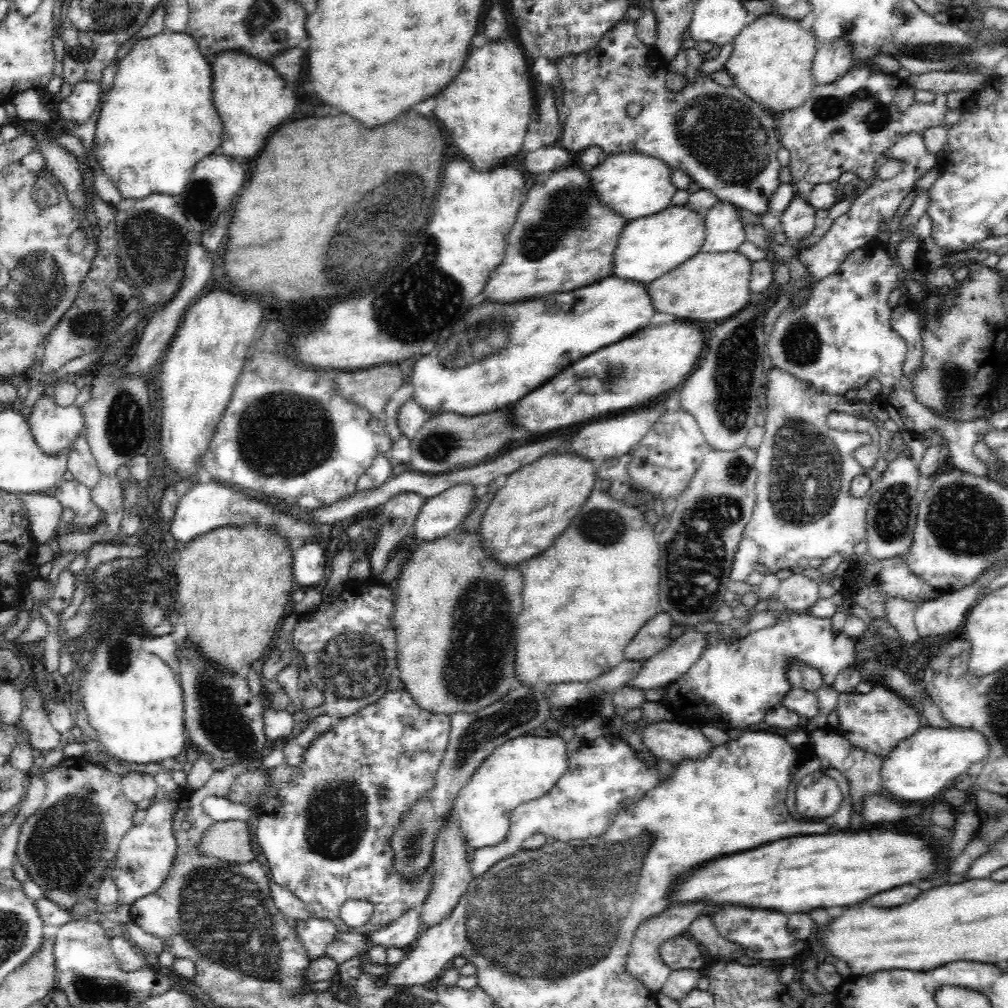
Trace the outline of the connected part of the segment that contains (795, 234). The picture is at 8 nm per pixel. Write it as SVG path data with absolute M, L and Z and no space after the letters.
M797 195L784 212L779 228L786 235L787 240L796 244L808 238L814 232L816 225L816 212Z

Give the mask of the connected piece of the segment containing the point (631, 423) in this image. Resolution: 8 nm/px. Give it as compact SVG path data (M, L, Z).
M659 402L650 410L638 410L632 414L612 414L602 422L591 423L572 435L572 442L566 452L574 453L600 463L606 459L615 459L626 454L645 434L664 416L668 410L666 402Z

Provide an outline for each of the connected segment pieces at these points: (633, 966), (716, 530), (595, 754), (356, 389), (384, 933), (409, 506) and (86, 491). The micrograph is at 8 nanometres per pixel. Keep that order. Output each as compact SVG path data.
M676 904L644 919L644 922L641 922L636 927L631 938L623 964L625 973L633 976L638 982L641 982L652 994L657 995L660 993L673 970L664 964L664 959L662 959L662 955L660 955L660 951L658 950L660 950L660 946L666 940L672 940L676 936L683 935L687 931L688 925L699 917L698 912L702 908L704 908L702 904L690 904L690 906Z
M742 446L734 452L714 452L709 449L705 454L700 465L698 472L696 472L692 482L688 484L688 490L676 498L676 507L670 514L669 522L664 527L664 530L659 533L656 537L659 547L659 569L660 569L660 590L658 590L658 596L660 596L660 612L670 616L670 623L672 626L678 626L683 631L696 630L702 626L702 624L714 623L717 618L718 611L724 606L725 593L728 591L728 583L731 580L733 572L733 565L735 562L735 555L738 551L738 546L743 538L743 532L745 531L746 525L752 518L752 510L756 504L757 496L755 492L755 480L756 469L755 460L757 459L757 451L754 449L748 449L748 447Z
M597 736L593 741L583 742L583 744L573 752L567 753L567 767L555 782L555 785L542 796L534 800L525 802L515 808L512 812L511 823L507 836L494 846L470 851L469 865L473 876L480 876L486 870L490 870L494 864L512 856L520 851L521 844L537 835L542 835L544 840L552 838L556 842L570 842L570 840L588 840L606 834L610 829L610 824L614 824L614 818L618 816L620 808L634 806L640 802L648 790L656 788L664 780L668 780L674 774L676 765L670 759L654 758L648 754L648 761L638 757L628 741L624 741L620 736Z
M388 364L372 366L358 372L336 372L334 377L338 391L344 397L354 399L377 419L382 419L392 394L407 381L398 366Z
M414 906L406 914L402 914L396 922L388 926L380 926L374 932L365 932L364 937L370 939L374 945L384 945L386 948L406 948L418 940L422 933L420 912L420 906Z
M400 493L387 500L378 514L383 522L377 530L375 547L368 554L370 560L370 582L377 580L389 562L388 554L396 549L404 537L414 531L414 522L426 499L416 493Z
M60 480L55 497L63 508L70 508L74 512L74 524L78 526L94 526L100 522L101 510L91 499L91 490L78 481Z

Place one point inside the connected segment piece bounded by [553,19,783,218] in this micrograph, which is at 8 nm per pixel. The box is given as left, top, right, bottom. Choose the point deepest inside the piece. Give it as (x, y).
(728, 143)

